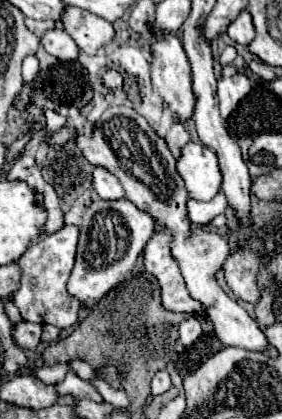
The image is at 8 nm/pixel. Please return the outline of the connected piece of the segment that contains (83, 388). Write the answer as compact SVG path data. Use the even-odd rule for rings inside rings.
M68 373L66 379L56 385L56 391L60 391L62 395L68 393L68 395L72 395L72 397L76 397L76 399L86 397L86 399L92 399L92 401L98 401L98 403L102 401L102 397L98 395L98 391L96 391L90 383L82 381L76 373Z

